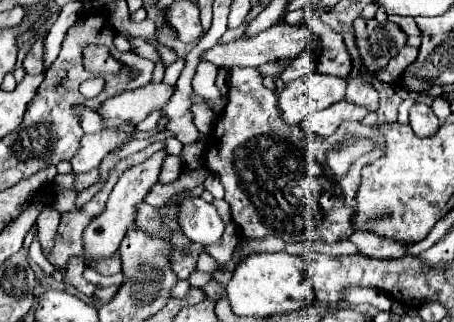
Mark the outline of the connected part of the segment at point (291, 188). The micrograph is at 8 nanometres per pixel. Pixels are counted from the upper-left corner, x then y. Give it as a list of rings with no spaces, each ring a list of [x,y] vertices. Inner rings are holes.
[[[233,66],[229,74],[231,74],[229,102],[225,106],[223,116],[215,122],[215,128],[209,136],[207,168],[219,174],[219,180],[223,178],[225,202],[229,202],[233,222],[239,224],[241,234],[245,238],[277,236],[285,242],[311,240],[311,242],[327,242],[327,244],[335,244],[335,242],[341,242],[343,238],[349,238],[355,232],[353,216],[357,208],[357,192],[361,186],[361,176],[359,176],[361,166],[379,160],[383,156],[383,146],[363,156],[349,170],[347,176],[337,178],[331,174],[331,170],[327,170],[327,164],[325,164],[327,144],[317,136],[309,138],[299,126],[289,126],[287,122],[283,122],[281,110],[277,106],[279,102],[277,92],[263,86],[263,76],[257,68]],[[271,168],[275,172],[285,174],[287,178],[271,178]]]

